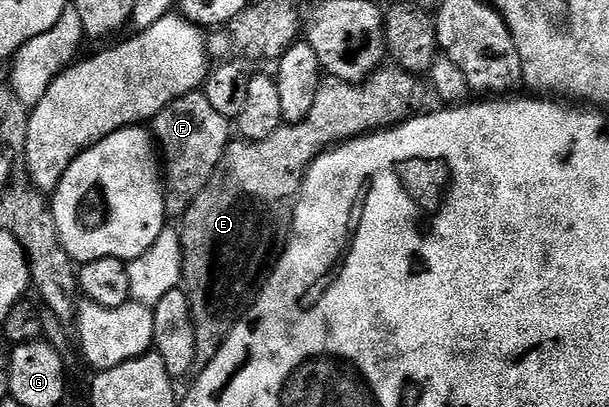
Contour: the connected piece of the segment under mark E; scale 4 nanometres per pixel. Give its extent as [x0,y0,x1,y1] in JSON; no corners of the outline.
[178,67,430,370]

